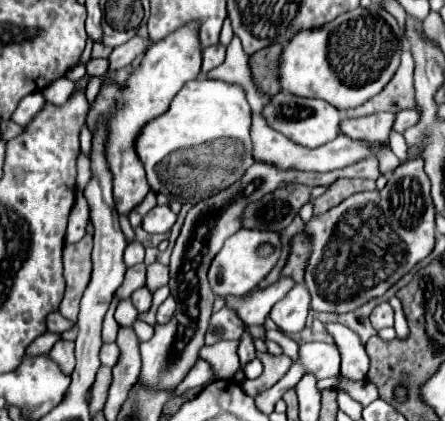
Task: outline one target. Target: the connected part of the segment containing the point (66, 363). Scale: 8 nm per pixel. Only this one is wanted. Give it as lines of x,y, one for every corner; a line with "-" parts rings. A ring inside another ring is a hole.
60,340
52,350
50,350
50,358
54,362
60,364
60,368
66,374
72,374
74,370
74,344
70,344
70,340

